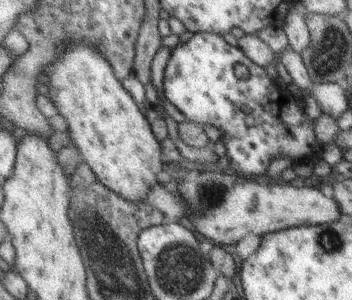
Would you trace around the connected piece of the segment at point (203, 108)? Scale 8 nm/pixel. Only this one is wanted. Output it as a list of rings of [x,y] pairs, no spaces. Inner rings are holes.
[[[193,33],[184,44],[177,45],[173,50],[171,50],[163,72],[162,90],[164,98],[173,104],[173,106],[175,106],[181,114],[183,114],[185,120],[199,125],[209,124],[209,126],[217,128],[217,130],[222,133],[218,140],[223,142],[223,146],[225,148],[224,154],[227,154],[227,158],[229,158],[228,166],[231,166],[229,170],[233,171],[237,175],[242,175],[243,178],[251,177],[255,178],[255,180],[262,179],[267,170],[267,166],[269,166],[269,162],[271,162],[271,160],[275,160],[275,158],[281,158],[281,156],[289,156],[292,158],[293,161],[291,167],[295,164],[295,162],[301,163],[302,161],[311,161],[311,166],[313,166],[313,164],[320,159],[317,154],[317,152],[319,152],[320,144],[315,138],[315,135],[313,135],[313,119],[310,120],[307,116],[305,116],[303,113],[303,106],[298,102],[298,100],[289,95],[285,89],[285,86],[283,86],[278,80],[269,78],[269,76],[265,74],[263,67],[257,66],[254,62],[251,62],[251,60],[249,60],[249,58],[241,52],[241,49],[238,46],[231,46],[225,43],[219,35],[213,33]],[[235,64],[243,64],[243,66],[247,68],[247,78],[239,79],[235,77],[235,74],[233,73]]]

